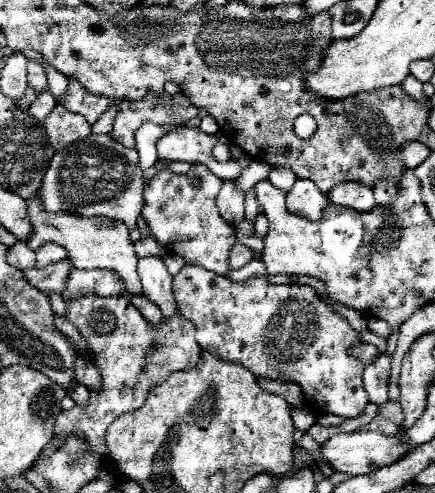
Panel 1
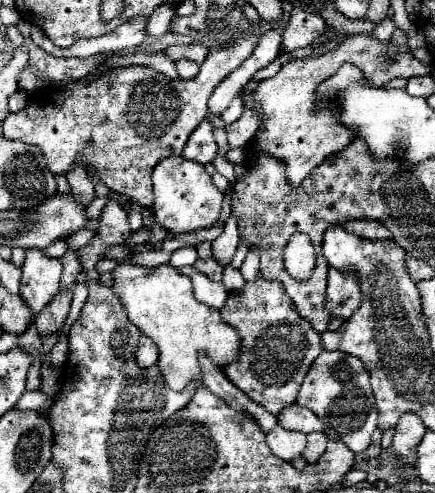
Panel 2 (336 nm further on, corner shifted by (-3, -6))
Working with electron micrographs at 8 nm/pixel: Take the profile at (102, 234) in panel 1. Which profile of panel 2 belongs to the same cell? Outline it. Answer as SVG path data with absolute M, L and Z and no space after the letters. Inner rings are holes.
M120 264L114 270L112 288L122 298L130 322L136 324L138 330L158 346L156 366L160 368L166 384L172 390L182 392L188 384L202 380L202 370L198 364L200 354L208 356L220 370L240 356L240 334L226 322L222 322L218 310L198 302L194 298L190 278L180 274L170 264L158 266L154 270Z

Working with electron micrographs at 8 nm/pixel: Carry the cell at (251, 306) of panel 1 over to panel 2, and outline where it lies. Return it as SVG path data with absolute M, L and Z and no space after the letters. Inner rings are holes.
M258 278L256 282L246 282L240 290L228 294L220 314L226 324L234 326L242 334L244 342L238 362L226 366L226 378L254 402L278 416L282 408L296 402L306 370L310 370L310 364L322 352L320 334L310 326L310 322L298 316L278 280L266 282L264 278Z

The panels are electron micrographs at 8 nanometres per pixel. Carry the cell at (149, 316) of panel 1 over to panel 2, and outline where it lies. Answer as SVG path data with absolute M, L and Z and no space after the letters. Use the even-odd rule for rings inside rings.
M144 334L138 340L138 348L136 348L136 362L140 368L148 368L156 364L156 356L158 350L154 346L154 342L150 342L150 338L144 338Z

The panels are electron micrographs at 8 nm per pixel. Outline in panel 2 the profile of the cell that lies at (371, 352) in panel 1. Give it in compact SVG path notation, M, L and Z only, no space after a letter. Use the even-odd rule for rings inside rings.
M322 350L310 366L296 402L304 408L310 408L322 420L324 434L330 440L344 442L356 454L362 454L370 446L370 436L378 426L378 412L370 388L370 378L358 358L344 352Z

